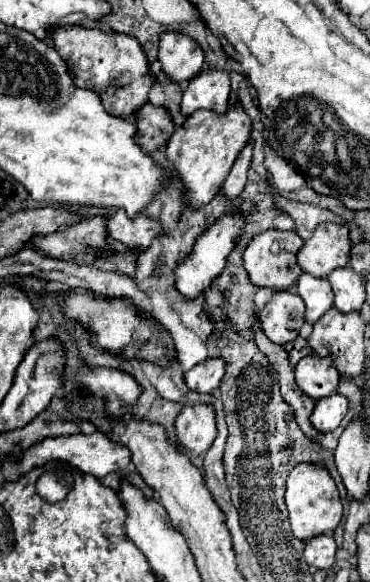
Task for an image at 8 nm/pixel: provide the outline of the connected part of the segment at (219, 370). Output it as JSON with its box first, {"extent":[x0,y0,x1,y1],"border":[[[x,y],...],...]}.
{"extent":[184,358,224,394],"border":[[[210,358],[204,364],[194,366],[184,374],[184,380],[192,392],[212,394],[224,376],[224,362],[220,358]]]}

